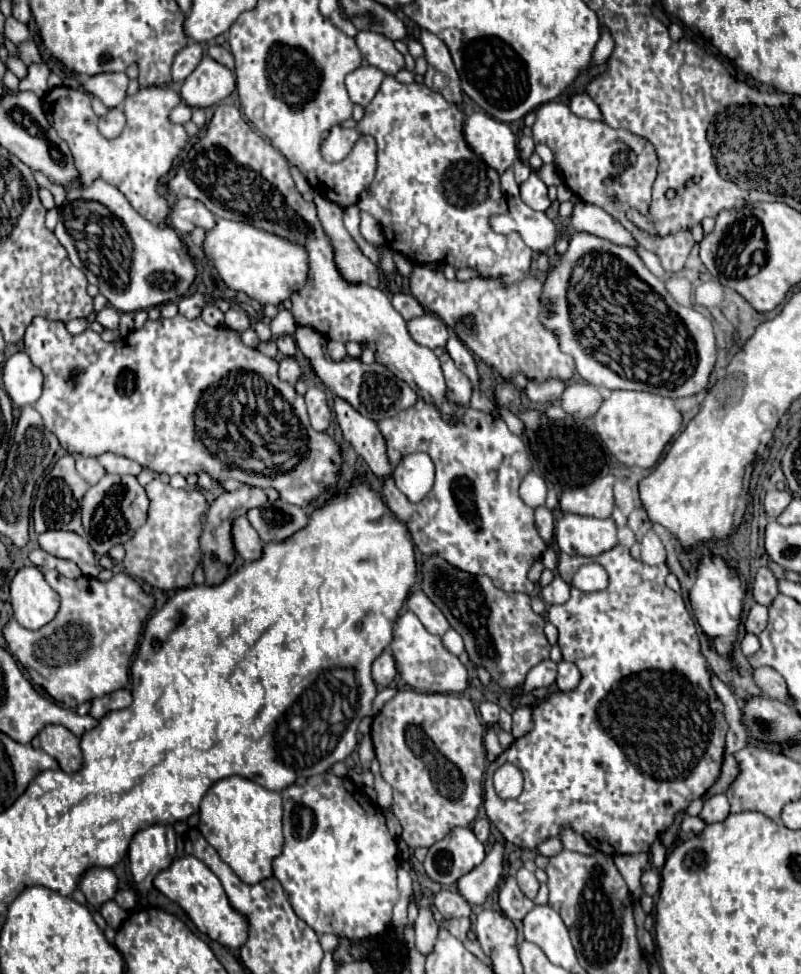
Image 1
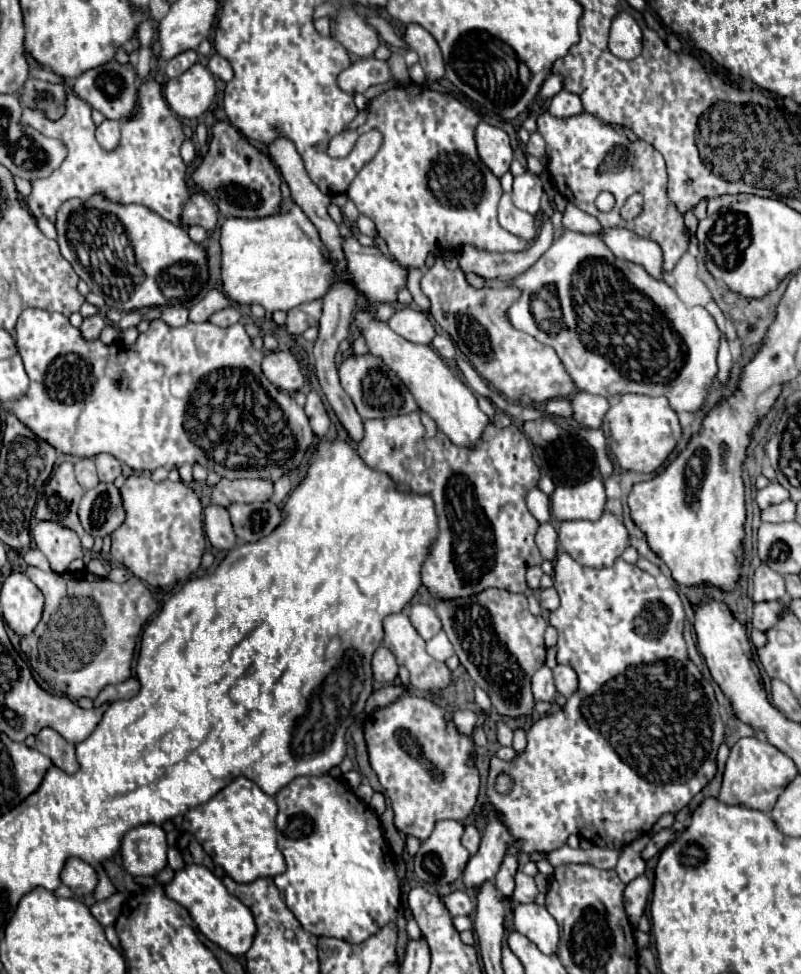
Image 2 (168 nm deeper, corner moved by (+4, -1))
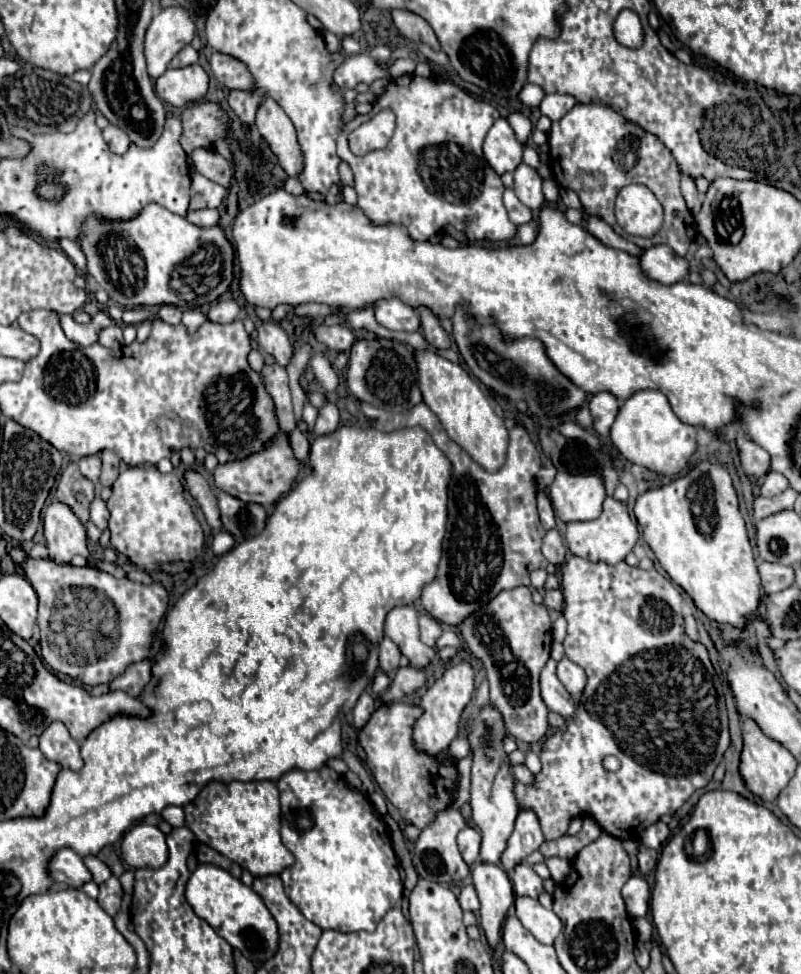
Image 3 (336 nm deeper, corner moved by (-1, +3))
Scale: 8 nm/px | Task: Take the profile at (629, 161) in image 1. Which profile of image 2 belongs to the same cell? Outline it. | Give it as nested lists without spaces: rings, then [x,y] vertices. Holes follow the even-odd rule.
[[[543,113],[537,119],[537,131],[547,141],[547,169],[559,193],[569,203],[595,215],[603,227],[623,227],[639,237],[657,241],[665,255],[663,269],[673,271],[681,255],[687,251],[689,235],[683,225],[683,215],[677,211],[677,207],[673,207],[673,203],[669,203],[667,197],[667,169],[663,155],[653,145],[637,139],[633,131],[603,123],[589,113],[567,119],[557,119],[549,113]],[[601,191],[615,195],[615,207],[609,213],[601,213],[595,207],[595,197]],[[633,193],[641,193],[645,197],[645,205],[635,223],[627,223],[621,219],[619,209]]]

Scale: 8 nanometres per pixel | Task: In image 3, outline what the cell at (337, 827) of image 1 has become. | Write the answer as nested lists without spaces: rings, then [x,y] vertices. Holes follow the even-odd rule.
[[[322,767],[320,771],[294,769],[282,775],[276,785],[282,805],[282,843],[296,857],[296,863],[280,875],[290,901],[306,919],[322,929],[340,933],[374,931],[380,919],[402,901],[402,879],[388,827],[374,811],[368,795],[348,787],[344,775],[338,775],[330,767]]]

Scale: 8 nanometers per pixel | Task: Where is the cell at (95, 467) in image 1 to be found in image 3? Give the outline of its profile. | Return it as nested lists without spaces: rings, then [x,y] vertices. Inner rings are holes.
[[[90,455],[90,457],[82,457],[80,459],[80,473],[90,479],[92,483],[98,483],[100,477],[100,457],[98,455]]]

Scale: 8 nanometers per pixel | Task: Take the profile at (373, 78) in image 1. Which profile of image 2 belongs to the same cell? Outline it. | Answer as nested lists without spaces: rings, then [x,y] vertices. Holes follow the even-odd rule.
[[[367,57],[367,59],[357,59],[345,71],[341,71],[341,75],[337,77],[337,85],[345,93],[355,95],[355,93],[365,93],[371,85],[387,83],[389,79],[391,73],[387,61]]]

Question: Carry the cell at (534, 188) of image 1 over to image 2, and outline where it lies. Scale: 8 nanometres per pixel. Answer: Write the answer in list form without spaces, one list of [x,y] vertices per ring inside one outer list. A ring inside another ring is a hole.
[[[523,173],[523,175],[515,177],[511,197],[519,209],[535,215],[539,211],[541,195],[543,195],[543,183],[539,177],[535,177],[531,173]]]

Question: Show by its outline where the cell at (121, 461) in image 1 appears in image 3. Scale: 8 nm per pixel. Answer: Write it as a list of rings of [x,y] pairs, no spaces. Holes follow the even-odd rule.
[[[102,451],[100,453],[100,459],[102,459],[102,475],[100,475],[100,483],[104,487],[110,487],[116,477],[118,477],[118,465],[120,465],[120,457],[112,451]]]

